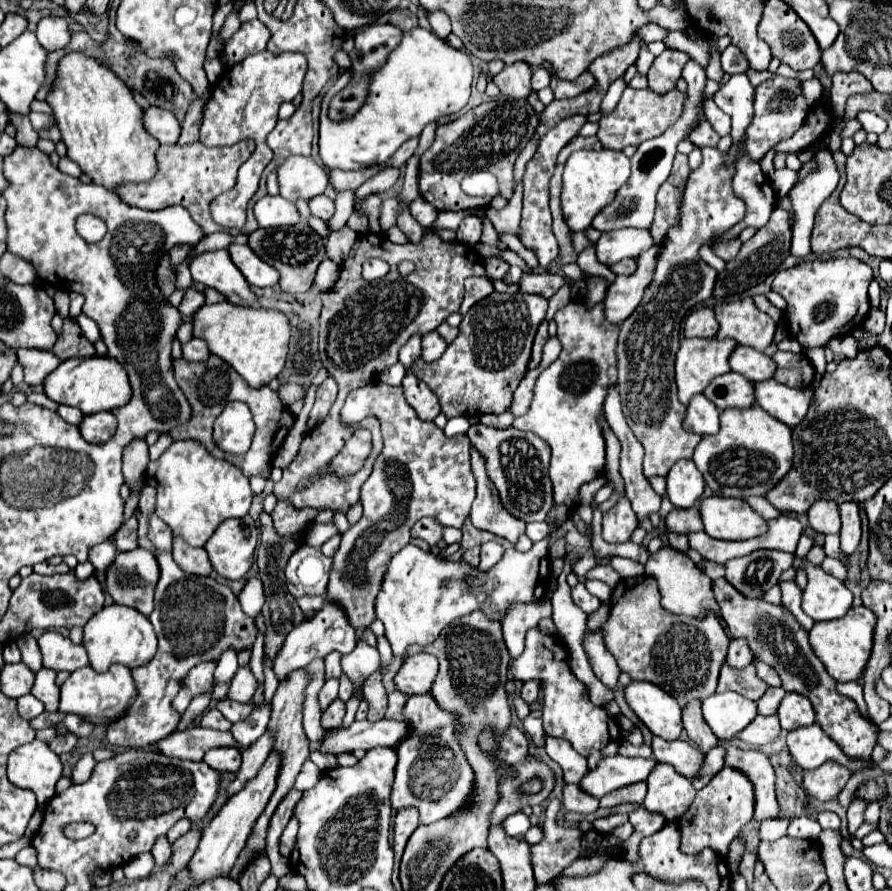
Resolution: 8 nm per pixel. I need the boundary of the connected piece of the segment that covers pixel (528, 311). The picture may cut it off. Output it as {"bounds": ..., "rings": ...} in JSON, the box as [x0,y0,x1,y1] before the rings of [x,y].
{"bounds":[412,291,548,417],"rings":[[[494,291],[470,307],[460,323],[460,335],[438,361],[424,365],[418,359],[412,371],[436,393],[446,417],[504,413],[510,409],[512,395],[528,371],[532,341],[546,309],[548,301],[540,295]]]}

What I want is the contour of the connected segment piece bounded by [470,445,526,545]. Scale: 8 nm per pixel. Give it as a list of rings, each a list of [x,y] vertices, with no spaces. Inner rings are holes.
[[[472,445],[470,449],[472,453],[472,471],[476,477],[476,499],[470,511],[470,519],[474,523],[474,527],[490,531],[498,537],[508,539],[512,545],[516,545],[518,537],[522,533],[526,533],[526,523],[512,517],[502,501],[500,495],[496,493],[496,487],[492,485],[492,479],[486,473],[486,461],[482,457],[482,453],[478,453],[478,449]]]

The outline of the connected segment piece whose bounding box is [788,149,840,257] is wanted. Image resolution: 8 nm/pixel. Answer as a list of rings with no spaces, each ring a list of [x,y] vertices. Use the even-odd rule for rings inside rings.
[[[818,149],[814,157],[818,161],[818,169],[810,173],[804,181],[800,181],[796,187],[792,187],[788,193],[796,213],[790,249],[794,257],[806,257],[810,253],[810,233],[816,209],[826,197],[830,197],[840,179],[832,153],[828,149]]]

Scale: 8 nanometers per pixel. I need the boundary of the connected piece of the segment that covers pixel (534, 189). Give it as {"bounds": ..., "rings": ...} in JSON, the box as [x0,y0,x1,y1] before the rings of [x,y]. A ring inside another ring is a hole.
{"bounds":[518,117,586,267],"rings":[[[568,117],[564,121],[560,121],[556,127],[552,127],[544,137],[542,141],[538,143],[538,151],[536,155],[528,161],[526,165],[526,171],[524,171],[524,207],[522,207],[522,221],[520,221],[520,233],[518,233],[518,239],[522,241],[522,245],[526,245],[526,249],[534,251],[540,265],[546,267],[550,265],[556,257],[558,257],[558,243],[556,243],[556,237],[550,229],[552,225],[552,215],[550,215],[550,207],[548,207],[548,181],[554,173],[554,167],[556,167],[556,157],[560,153],[560,149],[578,135],[580,127],[586,123],[586,117]]]}

